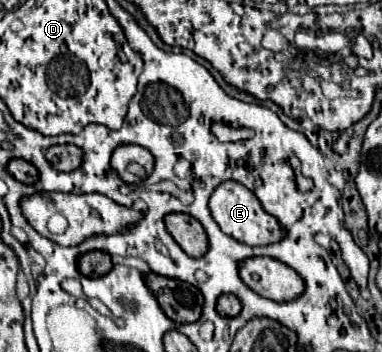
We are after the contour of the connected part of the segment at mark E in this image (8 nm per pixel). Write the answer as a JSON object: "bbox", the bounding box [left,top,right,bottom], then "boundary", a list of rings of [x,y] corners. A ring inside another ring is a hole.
{"bbox":[209,180,285,246],"boundary":[[[225,180],[213,190],[213,194],[209,198],[209,210],[213,214],[213,220],[219,224],[219,228],[227,236],[231,236],[243,244],[265,246],[265,244],[273,244],[273,242],[281,240],[285,236],[285,230],[281,228],[277,218],[267,214],[263,210],[261,202],[257,200],[257,196],[249,188],[245,188],[243,184],[235,182],[235,180]]]}

